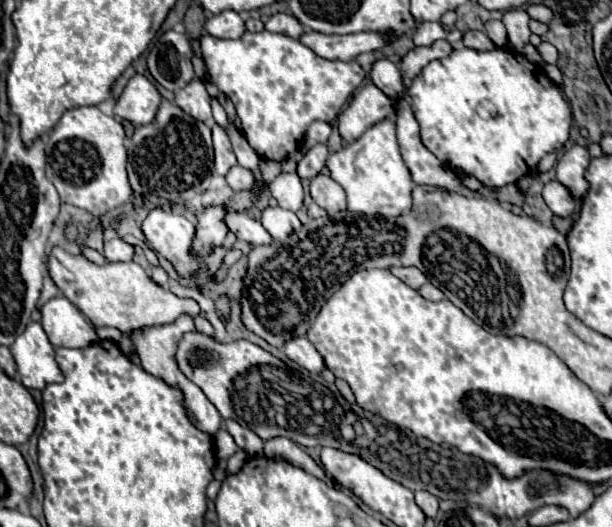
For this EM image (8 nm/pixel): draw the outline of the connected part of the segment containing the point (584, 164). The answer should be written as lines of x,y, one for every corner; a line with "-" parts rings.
574,144
570,150
566,150
558,164
556,164
556,178
576,196
582,198
588,192
588,180
584,172
588,170
590,164
590,154
584,146

